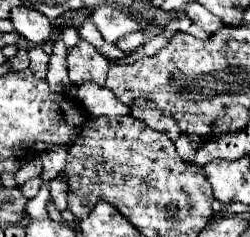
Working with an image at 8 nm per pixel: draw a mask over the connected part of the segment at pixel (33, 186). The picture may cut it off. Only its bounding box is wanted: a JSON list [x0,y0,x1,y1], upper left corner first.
[23,178,41,200]

